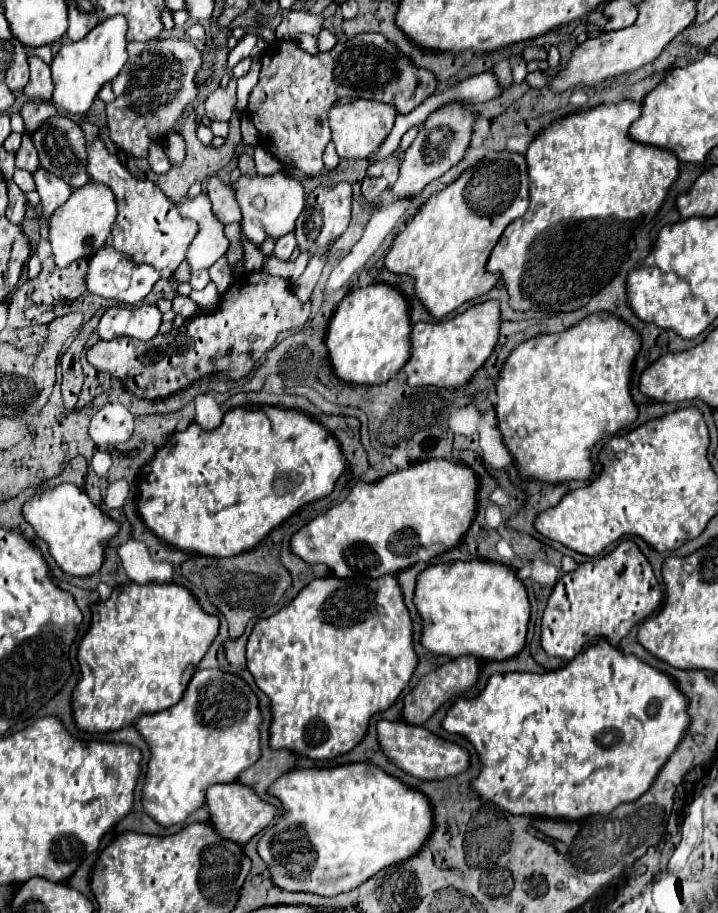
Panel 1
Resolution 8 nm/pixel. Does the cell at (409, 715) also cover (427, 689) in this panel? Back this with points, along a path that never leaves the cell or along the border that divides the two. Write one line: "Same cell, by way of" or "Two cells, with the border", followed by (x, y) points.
Same cell, by way of (419, 702)

